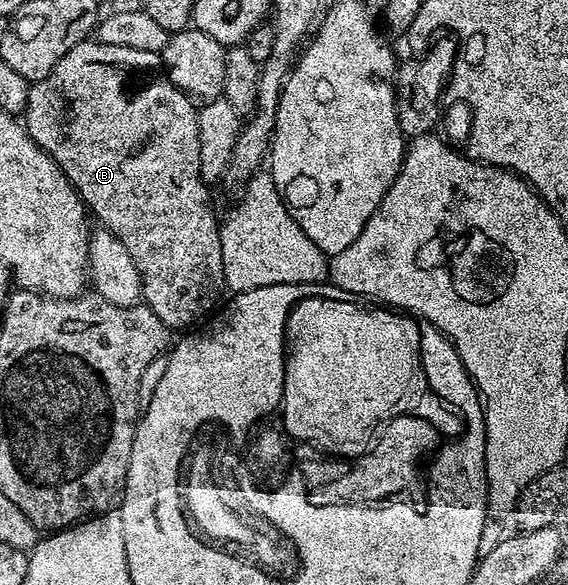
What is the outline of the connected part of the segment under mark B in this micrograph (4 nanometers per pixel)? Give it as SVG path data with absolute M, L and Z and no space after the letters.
M88 38L73 46L73 50L69 50L69 54L65 54L65 58L61 58L61 62L57 62L57 66L53 66L53 70L45 78L32 83L25 113L25 127L33 142L37 142L37 146L44 148L57 162L57 166L61 166L61 170L87 205L90 215L96 221L99 219L103 223L100 225L106 231L112 232L121 242L121 246L125 246L125 250L129 250L129 258L137 262L137 270L141 274L143 283L143 300L147 307L153 310L153 314L161 318L161 322L168 330L175 330L175 328L187 330L194 325L191 324L194 320L202 321L216 307L214 304L219 299L220 301L224 299L223 292L225 293L227 288L225 262L221 262L221 234L219 233L221 224L218 219L215 221L215 212L211 209L211 196L207 193L208 181L199 177L201 134L197 130L198 121L199 113L191 97L184 94L177 86L173 86L173 82L167 79L160 53L133 50L129 46L109 46L101 43L98 38Z

